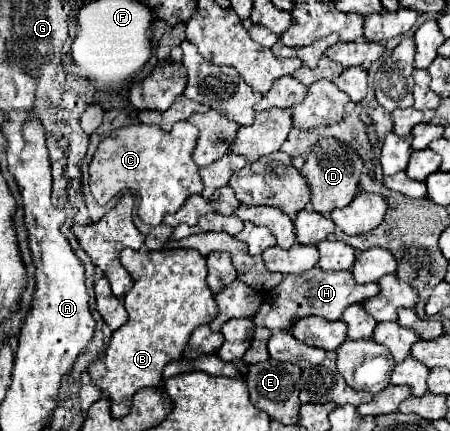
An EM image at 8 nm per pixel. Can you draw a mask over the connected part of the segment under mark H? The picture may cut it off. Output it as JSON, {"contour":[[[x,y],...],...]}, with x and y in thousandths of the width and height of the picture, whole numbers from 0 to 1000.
{"contour":[[[711,617],[658,640],[631,640],[627,659],[591,682],[582,715],[564,733],[569,756],[591,756],[600,766],[636,766],[653,738],[667,733],[711,733],[724,742],[756,742],[764,715],[778,705],[809,701],[844,677],[840,659],[796,659],[782,645],[782,631],[720,631]]]}

